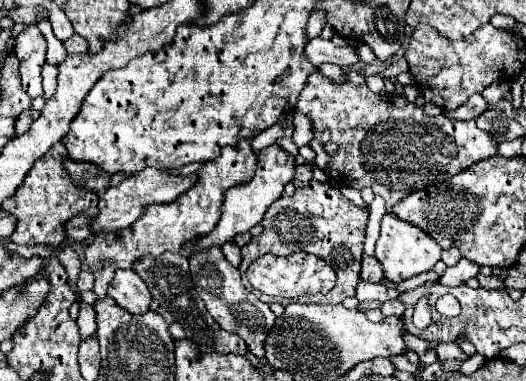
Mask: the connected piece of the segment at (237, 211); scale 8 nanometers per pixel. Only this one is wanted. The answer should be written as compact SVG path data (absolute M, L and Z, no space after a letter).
M269 147L267 151L265 149L259 151L255 177L245 185L237 185L237 187L231 187L225 191L225 201L221 205L221 219L219 219L217 227L209 235L199 237L197 241L191 241L185 249L189 253L195 253L197 249L209 249L213 245L223 245L227 241L233 241L235 235L245 233L251 227L255 227L257 223L261 223L269 205L275 203L283 195L283 189L293 179L293 173L295 173L295 157L289 155L287 151L283 151L279 147Z

